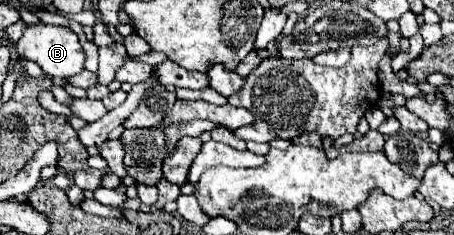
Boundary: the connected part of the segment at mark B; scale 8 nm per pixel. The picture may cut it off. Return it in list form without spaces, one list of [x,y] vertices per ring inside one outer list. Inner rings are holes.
[[[40,22],[36,26],[28,26],[24,30],[22,38],[16,42],[16,50],[22,58],[36,62],[48,78],[56,78],[56,76],[70,78],[84,70],[86,54],[78,42],[78,36],[70,28],[64,28],[64,26],[50,26],[44,22]]]

